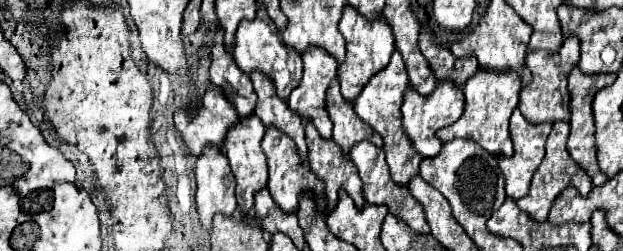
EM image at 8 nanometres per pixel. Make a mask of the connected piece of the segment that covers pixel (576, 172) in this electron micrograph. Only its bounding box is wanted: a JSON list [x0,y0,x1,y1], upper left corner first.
[516,122,592,222]

